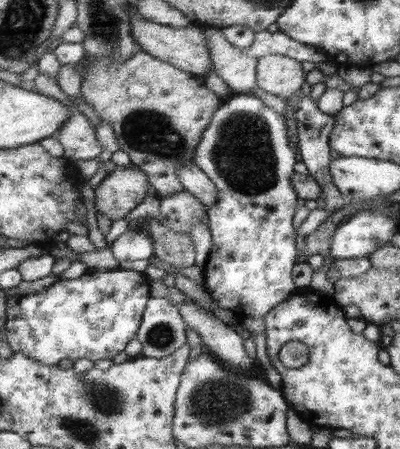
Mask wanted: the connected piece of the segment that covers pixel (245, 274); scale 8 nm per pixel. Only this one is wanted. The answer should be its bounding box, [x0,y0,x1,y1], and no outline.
[193,92,298,329]

